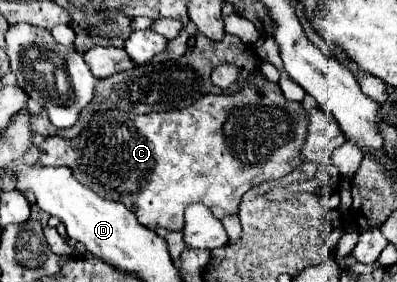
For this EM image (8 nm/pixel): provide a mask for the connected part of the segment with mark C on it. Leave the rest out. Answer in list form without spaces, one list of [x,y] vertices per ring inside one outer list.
[[[256,68],[248,82],[230,96],[204,94],[182,110],[150,112],[144,116],[108,110],[96,112],[88,126],[72,140],[50,136],[38,146],[42,166],[68,166],[78,182],[100,194],[102,198],[120,198],[124,206],[134,210],[140,224],[154,228],[156,224],[170,230],[182,230],[184,210],[194,202],[206,204],[212,214],[222,220],[238,214],[238,204],[246,190],[256,184],[280,180],[302,164],[300,150],[306,140],[308,120],[300,102],[288,102],[278,84],[266,80]]]

